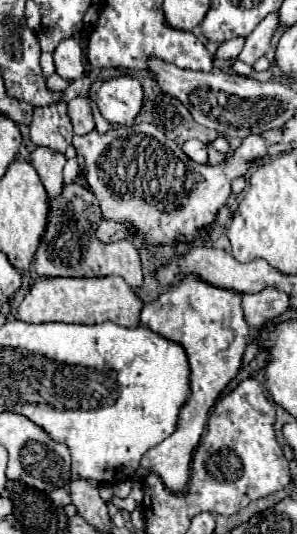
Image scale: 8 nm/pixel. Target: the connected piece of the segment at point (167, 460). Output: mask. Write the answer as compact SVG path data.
M185 275L155 301L147 303L141 311L141 325L183 345L191 365L191 397L181 411L177 431L141 459L141 467L157 473L169 491L179 493L189 481L189 463L209 419L209 409L241 369L251 333L243 317L241 293L205 283L197 275Z

